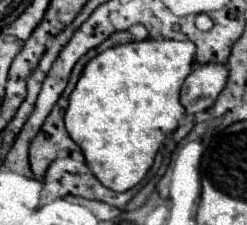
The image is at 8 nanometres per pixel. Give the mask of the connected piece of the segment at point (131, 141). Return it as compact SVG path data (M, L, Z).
M143 39L105 49L85 65L69 97L65 127L105 187L121 193L147 175L165 133L173 133L185 117L179 91L193 61L195 45L191 41Z

